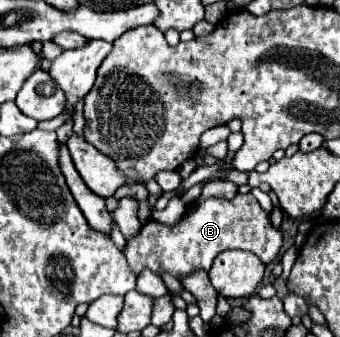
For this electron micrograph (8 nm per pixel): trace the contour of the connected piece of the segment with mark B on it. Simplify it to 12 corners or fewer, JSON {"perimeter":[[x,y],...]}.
{"perimeter":[[208,198],[178,226],[156,220],[128,240],[140,274],[210,270],[224,250],[276,260],[282,234],[264,210]]}

